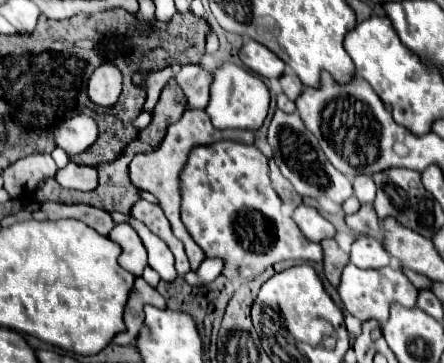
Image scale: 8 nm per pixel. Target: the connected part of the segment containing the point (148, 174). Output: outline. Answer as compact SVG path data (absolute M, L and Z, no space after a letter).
M185 111L183 117L169 127L165 139L153 151L135 155L133 161L131 161L131 165L129 165L129 177L135 183L135 187L153 193L159 199L159 205L165 211L165 217L169 219L175 237L181 239L183 245L185 245L185 253L187 253L187 257L191 261L191 269L193 271L201 265L201 261L205 259L205 255L203 255L201 247L191 239L191 235L187 233L185 225L179 219L179 201L181 201L179 199L179 171L185 165L187 153L191 151L191 147L195 147L195 145L207 145L207 143L215 143L215 141L223 141L223 139L231 139L231 141L239 141L239 143L251 145L255 137L253 137L253 131L247 131L247 129L225 129L225 131L215 129L211 125L211 119L209 119L209 115L205 111Z

